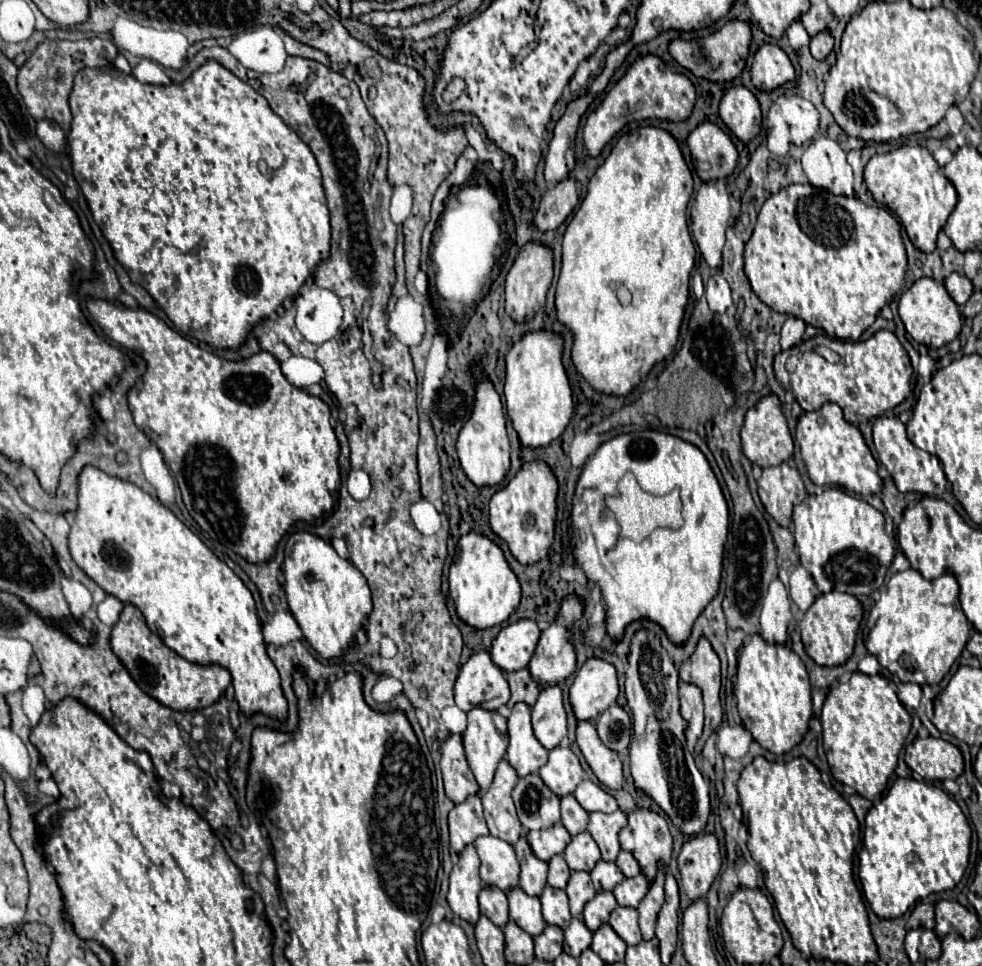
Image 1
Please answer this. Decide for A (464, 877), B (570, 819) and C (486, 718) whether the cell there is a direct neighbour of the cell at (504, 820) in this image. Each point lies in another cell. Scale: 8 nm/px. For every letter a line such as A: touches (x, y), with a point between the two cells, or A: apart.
A: apart
B: apart
C: touches (494, 774)

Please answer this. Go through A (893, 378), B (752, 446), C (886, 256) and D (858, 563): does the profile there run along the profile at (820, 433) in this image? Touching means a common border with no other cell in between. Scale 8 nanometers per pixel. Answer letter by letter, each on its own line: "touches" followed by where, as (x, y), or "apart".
A: touches (839, 407)
B: touches (795, 443)
C: apart
D: touches (839, 487)

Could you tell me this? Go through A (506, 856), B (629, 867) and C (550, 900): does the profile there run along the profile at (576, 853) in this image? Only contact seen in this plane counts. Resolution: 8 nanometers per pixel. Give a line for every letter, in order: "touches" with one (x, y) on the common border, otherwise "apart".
A: apart
B: apart
C: apart

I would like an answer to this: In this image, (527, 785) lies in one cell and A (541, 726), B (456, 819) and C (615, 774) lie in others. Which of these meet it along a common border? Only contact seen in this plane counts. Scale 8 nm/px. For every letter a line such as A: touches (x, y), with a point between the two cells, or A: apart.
A: apart
B: apart
C: apart

